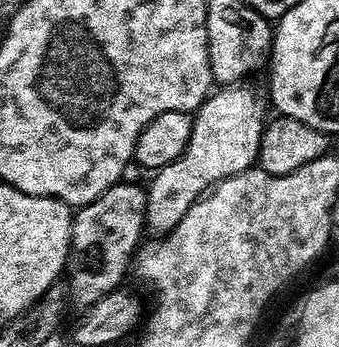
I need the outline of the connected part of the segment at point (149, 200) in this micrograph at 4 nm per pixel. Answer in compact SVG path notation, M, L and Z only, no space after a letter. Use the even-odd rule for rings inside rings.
M226 85L215 90L197 111L193 112L192 133L188 137L188 145L176 161L158 168L153 172L151 183L146 187L146 221L145 226L150 227L154 233L168 233L188 213L192 204L197 203L210 188L215 187L220 181L224 181L233 175L239 175L241 171L251 170L255 166L258 157L258 147L262 144L262 132L264 130L264 118L262 119L262 103L258 95L247 85Z

